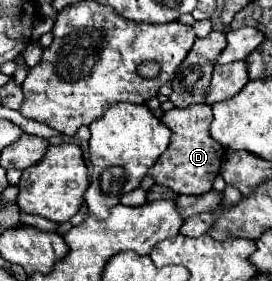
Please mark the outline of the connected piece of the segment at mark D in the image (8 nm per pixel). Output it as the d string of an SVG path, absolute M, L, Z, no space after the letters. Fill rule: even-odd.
M194 104L194 106L188 106L188 108L172 108L168 112L164 112L162 116L162 122L172 130L172 140L170 140L170 146L168 150L158 158L158 162L150 168L148 176L154 178L156 184L162 184L162 186L168 186L172 188L176 194L206 194L212 190L212 182L214 178L218 176L220 172L220 166L222 166L222 160L226 156L226 148L222 144L218 144L210 132L208 132L208 126L212 122L212 108L206 106L206 104Z

